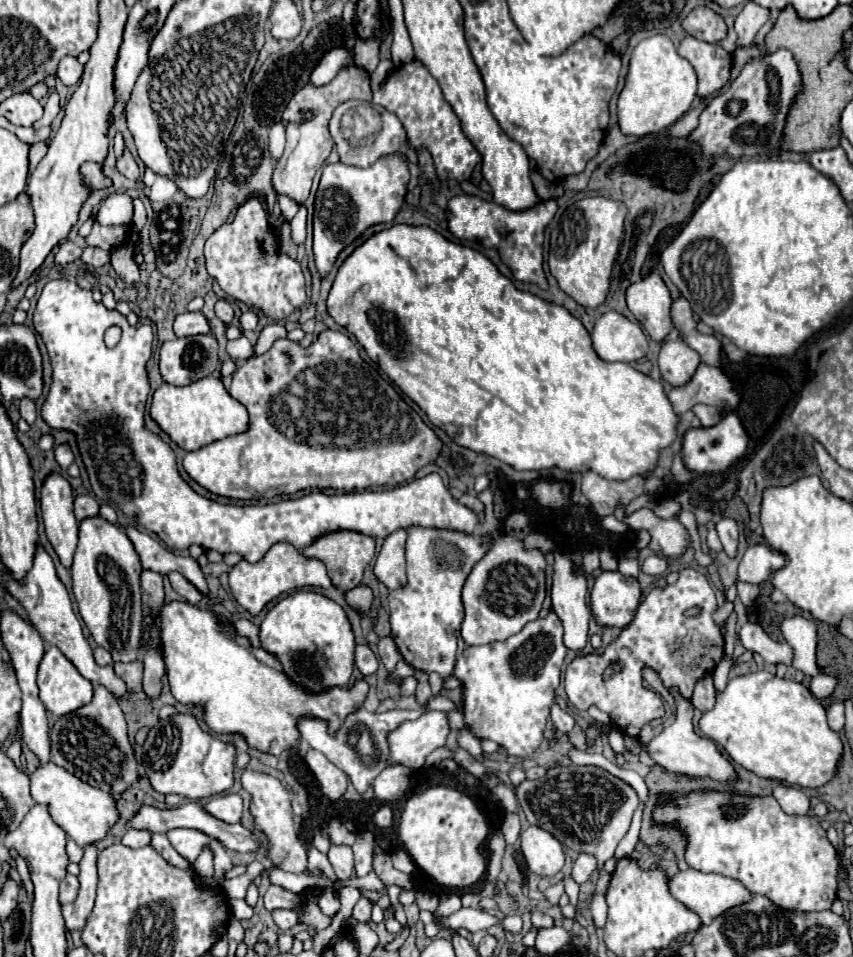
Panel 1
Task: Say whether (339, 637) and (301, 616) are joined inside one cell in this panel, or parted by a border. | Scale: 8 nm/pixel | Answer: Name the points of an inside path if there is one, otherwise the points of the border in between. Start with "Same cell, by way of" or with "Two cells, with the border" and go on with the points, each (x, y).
Same cell, by way of (320, 632)

